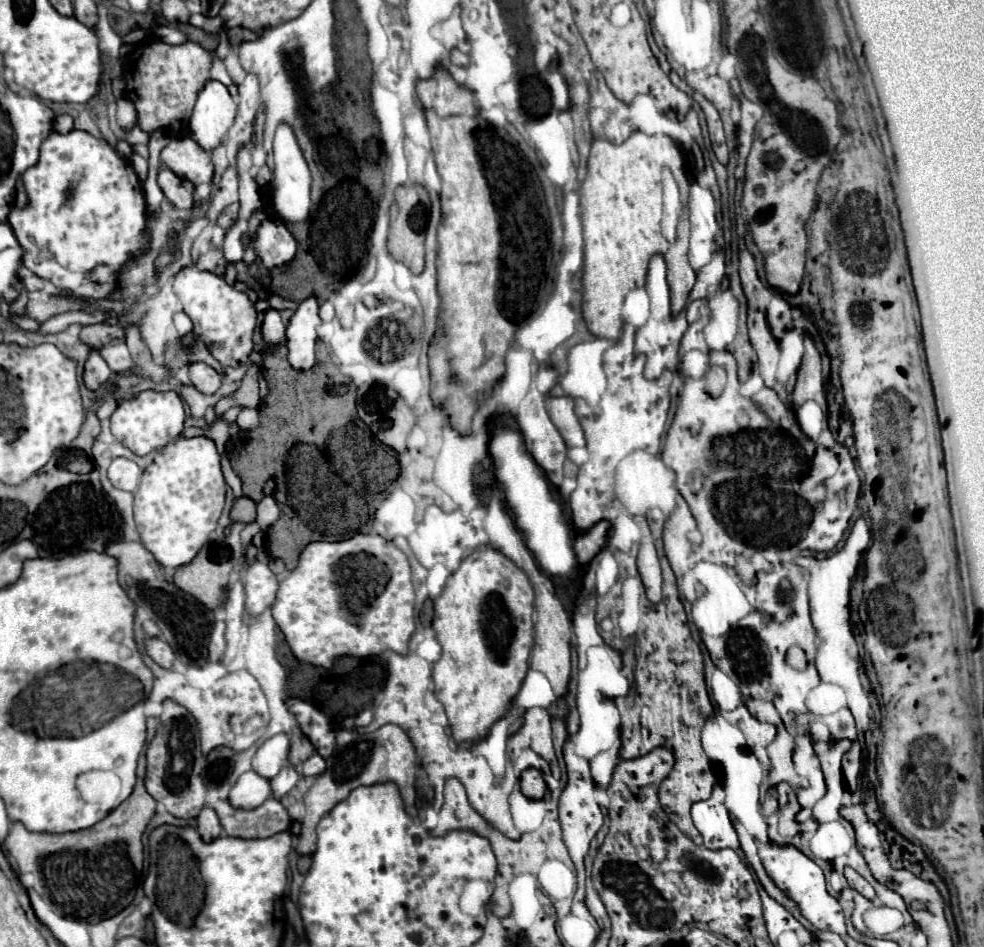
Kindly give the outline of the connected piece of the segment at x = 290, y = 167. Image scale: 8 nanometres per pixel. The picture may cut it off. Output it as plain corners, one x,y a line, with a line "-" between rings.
279,124
279,128
275,130
273,158
275,158
275,172
271,180
271,190
273,190
271,200
273,200
275,212
285,224
303,222
305,218
309,218
309,212
311,212
311,172
299,148
299,142
293,134
293,128
289,124

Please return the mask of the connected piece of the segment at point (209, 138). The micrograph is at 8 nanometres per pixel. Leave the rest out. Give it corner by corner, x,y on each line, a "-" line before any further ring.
207,80
197,96
193,116
189,120
191,138
203,150
211,152
225,140
235,114
237,104
231,98
227,86
219,80

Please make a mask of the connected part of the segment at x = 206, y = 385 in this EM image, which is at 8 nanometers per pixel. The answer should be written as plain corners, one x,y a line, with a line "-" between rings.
191,362
189,364
189,380
199,392
215,394
219,390
223,378
211,366
207,366
203,362

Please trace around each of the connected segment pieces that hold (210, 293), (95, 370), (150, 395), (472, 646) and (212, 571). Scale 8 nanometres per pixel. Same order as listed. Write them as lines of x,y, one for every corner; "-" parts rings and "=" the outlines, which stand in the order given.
195,266
181,268
175,274
173,290
181,300
185,314
193,322
193,332
205,342
205,346
221,362
221,366
247,364
247,356
253,350
251,336
257,324
257,310
249,302
247,294
237,292
217,274
201,272
=
93,350
85,362
85,372
83,372
83,382
89,390
97,390
101,384
105,384
111,378
111,370
105,364
105,360
99,356
97,350
=
145,390
133,402
123,400
119,404
119,408
111,416
111,432
129,450
133,450
139,456
145,456
175,440
183,432
183,422
185,422
185,410
177,392
=
481,548
475,550
469,558
465,558
461,562
461,568
457,572
453,572
445,584
443,594
435,600
435,618
433,618
433,630
437,634
437,642
441,644
441,658
433,664
433,684
435,684
435,696
437,700
443,704
447,718
449,718
449,728
451,728
451,736
453,740
457,740
457,744
475,744
477,740
487,738
487,734
491,732
491,726
501,720
505,714
511,712
513,706
513,698
517,696
521,682
529,670
529,654
533,648
533,588
529,584
529,578
525,576
525,572
521,568
517,568
509,558
501,556
495,548
=
203,548
189,564
183,564
175,570
175,584
183,592
189,592
209,610
215,610
223,602
223,590
229,584
229,576
233,572
233,564
213,562
209,558
207,548

